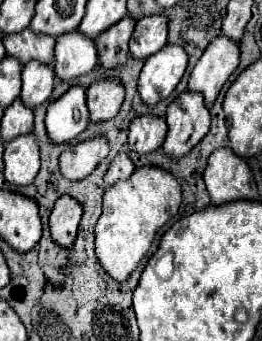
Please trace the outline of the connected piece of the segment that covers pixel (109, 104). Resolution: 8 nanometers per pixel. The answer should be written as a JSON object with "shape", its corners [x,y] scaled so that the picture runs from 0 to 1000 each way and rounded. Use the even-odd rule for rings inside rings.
{"shape":[[[454,229],[370,235],[332,258],[332,311],[355,358],[431,346],[469,305],[469,246]]]}

